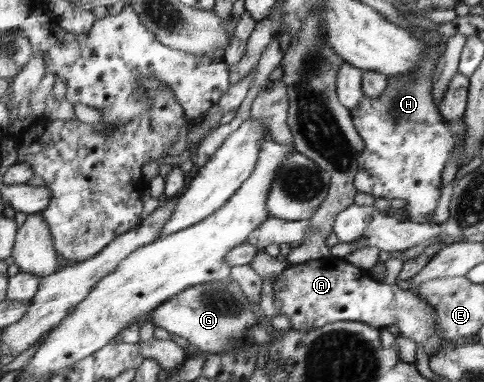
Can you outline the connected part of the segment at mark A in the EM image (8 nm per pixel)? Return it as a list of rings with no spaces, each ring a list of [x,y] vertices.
[[[329,255],[290,264],[275,279],[272,288],[276,304],[281,304],[279,315],[287,315],[291,328],[296,330],[307,331],[342,321],[366,322],[380,329],[395,325],[400,329],[399,335],[421,344],[429,357],[444,343],[435,327],[435,311],[427,301],[396,283],[379,282],[370,276],[369,270],[361,269],[342,258]]]

